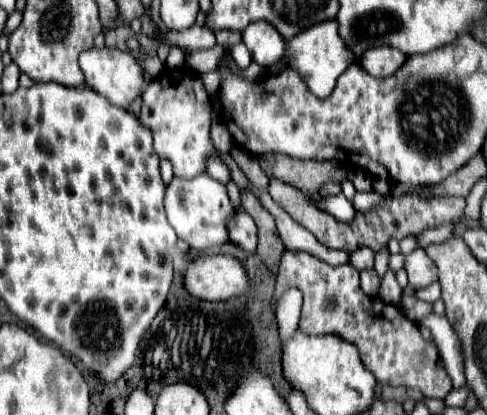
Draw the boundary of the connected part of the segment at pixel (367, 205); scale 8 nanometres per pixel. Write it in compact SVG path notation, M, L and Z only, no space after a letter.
M369 191L369 193L357 193L351 203L353 203L355 211L365 213L365 211L371 211L375 205L379 205L381 199L383 199L383 195L375 193L375 191Z

